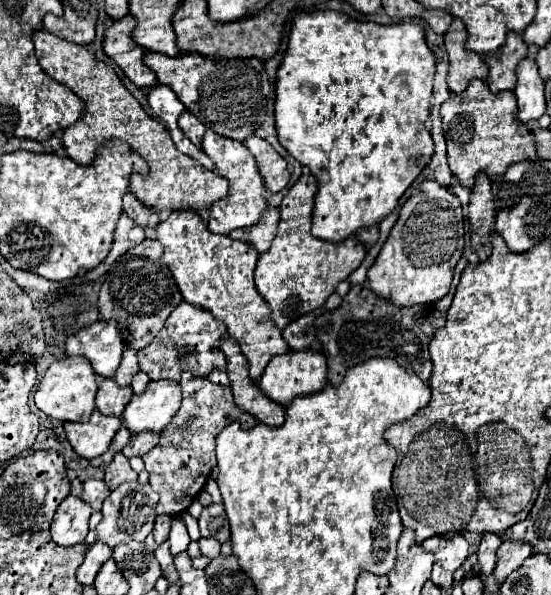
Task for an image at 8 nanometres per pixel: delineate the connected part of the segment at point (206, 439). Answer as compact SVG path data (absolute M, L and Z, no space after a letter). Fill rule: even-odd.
M183 373L179 385L183 399L175 421L171 421L171 425L161 433L159 443L143 455L145 471L149 473L149 485L161 497L155 507L157 515L179 515L195 501L195 497L203 489L207 475L213 469L215 439L229 423L239 421L243 429L251 429L257 425L253 415L235 405L229 387L215 385L207 377L191 377L191 373Z

